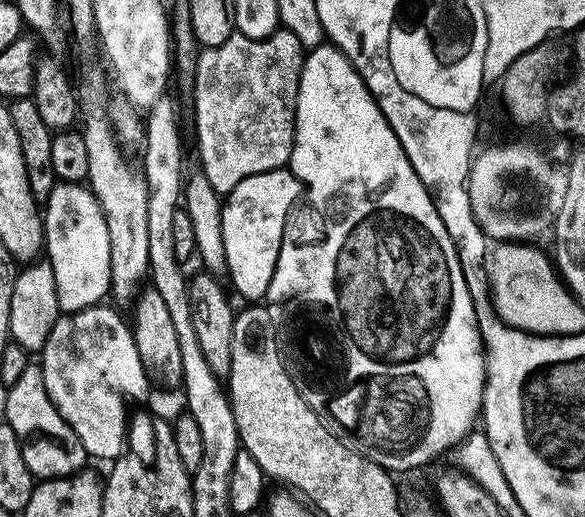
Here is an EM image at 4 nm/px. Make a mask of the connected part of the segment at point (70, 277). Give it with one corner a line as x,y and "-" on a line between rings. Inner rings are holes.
57,184
49,193
48,202
43,206
43,225
45,228
44,253
47,261
53,267
55,284
57,285
57,304
62,311
87,310
98,305
105,293
110,293
111,279
109,277
109,233
107,220
102,212
97,197
92,190
81,184

